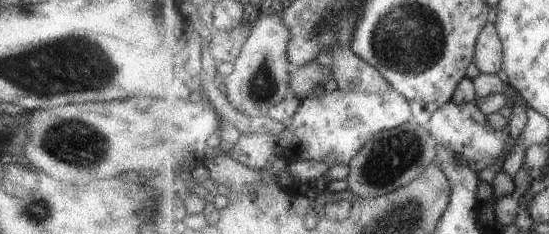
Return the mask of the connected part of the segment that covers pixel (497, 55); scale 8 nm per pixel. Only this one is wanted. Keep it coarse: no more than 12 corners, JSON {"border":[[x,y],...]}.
{"border":[[495,23],[477,38],[473,62],[482,73],[504,69]]}

